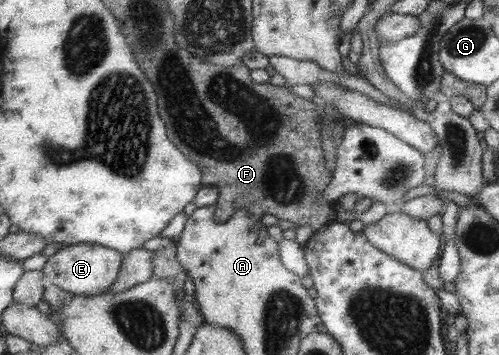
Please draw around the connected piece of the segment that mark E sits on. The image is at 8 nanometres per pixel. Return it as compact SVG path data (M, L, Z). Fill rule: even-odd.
M75 244L65 246L48 258L43 267L44 274L63 291L73 295L99 295L105 292L116 280L120 272L123 254L117 250L97 244Z

